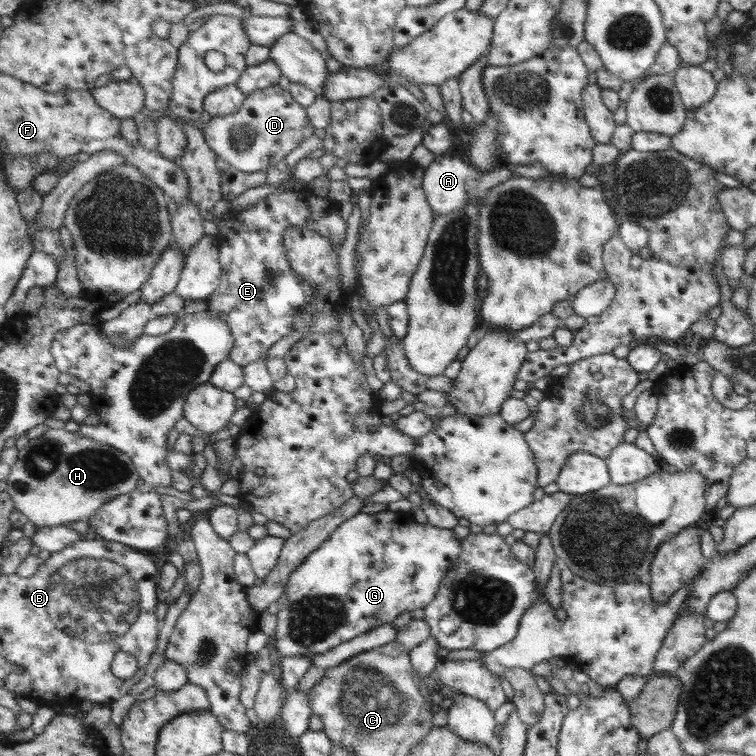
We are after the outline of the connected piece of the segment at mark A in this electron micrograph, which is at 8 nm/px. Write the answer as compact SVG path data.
M451 153L436 155L425 171L424 189L436 216L450 215L456 210L464 210L471 201L488 196L488 192L494 186L503 184L514 177L508 164L501 164L489 173L480 172L471 163L467 164Z

